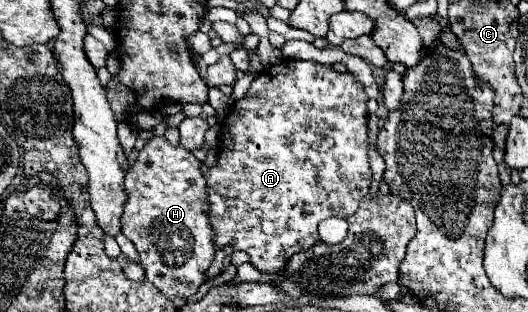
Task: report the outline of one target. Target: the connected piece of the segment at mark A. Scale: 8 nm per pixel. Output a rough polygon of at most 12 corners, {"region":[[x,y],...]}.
{"region":[[254,78],[202,166],[216,248],[264,274],[370,192],[364,86]]}

